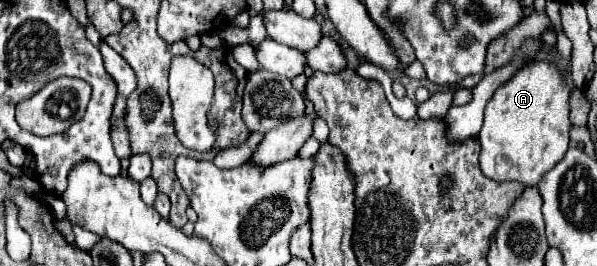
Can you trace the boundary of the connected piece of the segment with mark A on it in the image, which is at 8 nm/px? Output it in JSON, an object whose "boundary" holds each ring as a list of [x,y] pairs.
{"boundary":[[[536,60],[524,66],[512,80],[500,86],[484,108],[480,140],[480,168],[496,182],[516,180],[536,186],[568,150],[570,134],[570,88],[554,62]]]}

